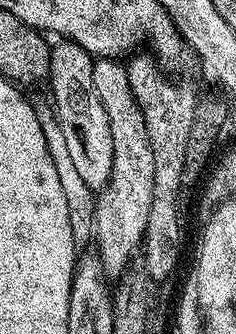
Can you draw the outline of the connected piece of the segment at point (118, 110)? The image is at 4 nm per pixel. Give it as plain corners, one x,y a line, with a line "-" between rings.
95,59
93,89
97,89
97,97
109,117
109,133
113,133
113,167
109,181
98,192
95,200
93,243
99,246
97,254
104,272
108,276
118,277
142,248
145,229
149,225
149,209
153,205
153,149
149,149
143,107
137,103
137,97
133,97
133,89
129,87
129,73
119,59

